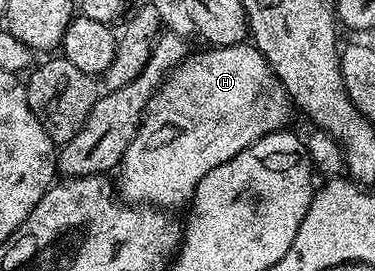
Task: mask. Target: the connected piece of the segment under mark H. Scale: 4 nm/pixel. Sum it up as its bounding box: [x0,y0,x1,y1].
[117,44,289,208]

